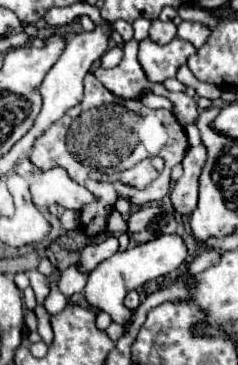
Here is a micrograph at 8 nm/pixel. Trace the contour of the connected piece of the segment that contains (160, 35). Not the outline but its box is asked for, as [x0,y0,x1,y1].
[149,20,177,44]

